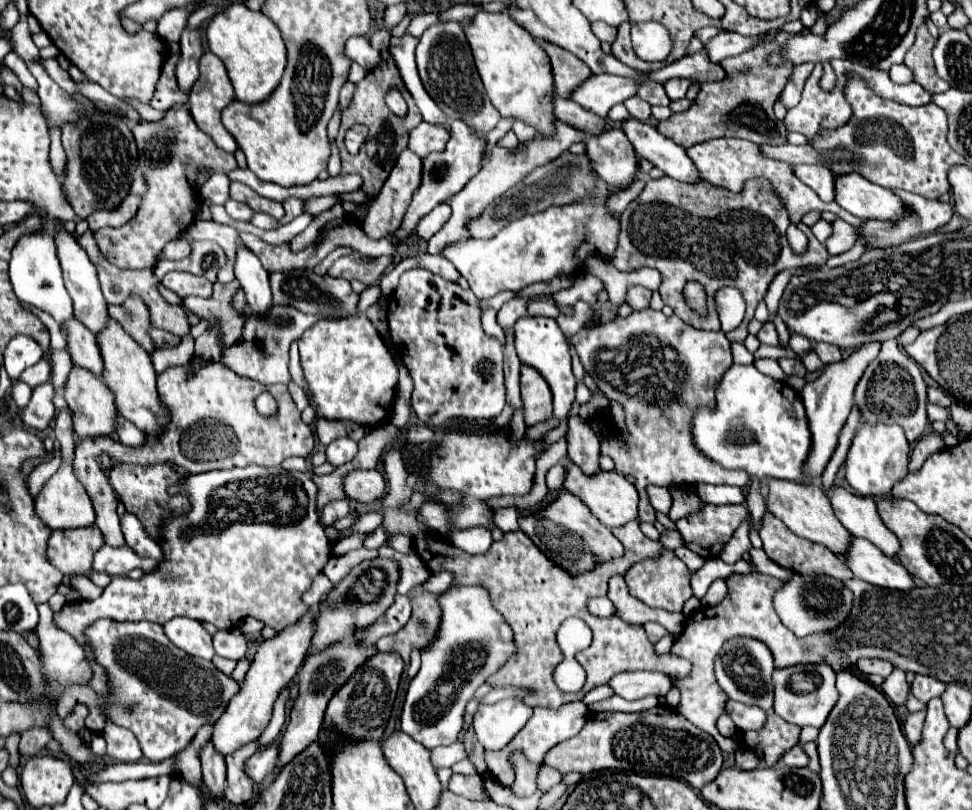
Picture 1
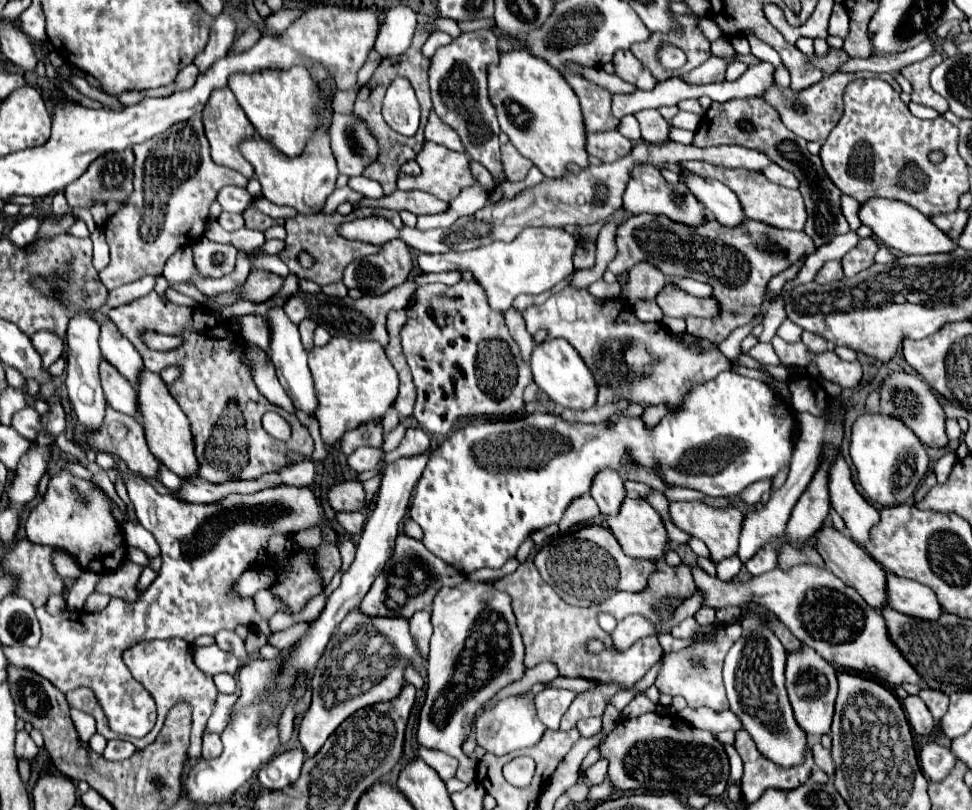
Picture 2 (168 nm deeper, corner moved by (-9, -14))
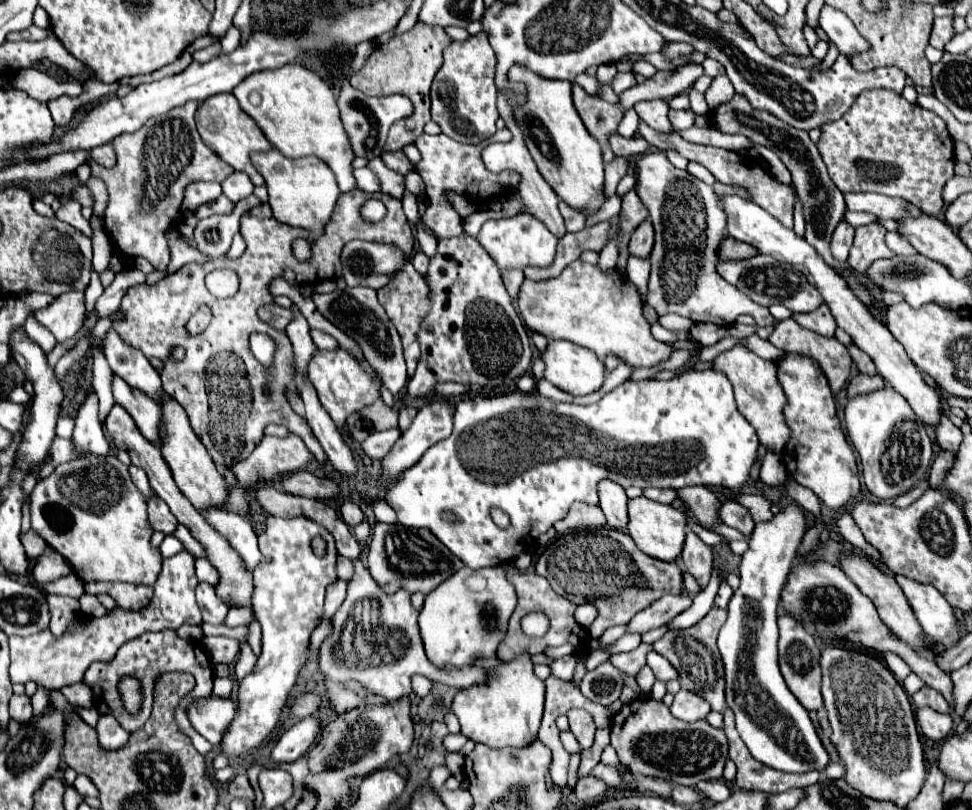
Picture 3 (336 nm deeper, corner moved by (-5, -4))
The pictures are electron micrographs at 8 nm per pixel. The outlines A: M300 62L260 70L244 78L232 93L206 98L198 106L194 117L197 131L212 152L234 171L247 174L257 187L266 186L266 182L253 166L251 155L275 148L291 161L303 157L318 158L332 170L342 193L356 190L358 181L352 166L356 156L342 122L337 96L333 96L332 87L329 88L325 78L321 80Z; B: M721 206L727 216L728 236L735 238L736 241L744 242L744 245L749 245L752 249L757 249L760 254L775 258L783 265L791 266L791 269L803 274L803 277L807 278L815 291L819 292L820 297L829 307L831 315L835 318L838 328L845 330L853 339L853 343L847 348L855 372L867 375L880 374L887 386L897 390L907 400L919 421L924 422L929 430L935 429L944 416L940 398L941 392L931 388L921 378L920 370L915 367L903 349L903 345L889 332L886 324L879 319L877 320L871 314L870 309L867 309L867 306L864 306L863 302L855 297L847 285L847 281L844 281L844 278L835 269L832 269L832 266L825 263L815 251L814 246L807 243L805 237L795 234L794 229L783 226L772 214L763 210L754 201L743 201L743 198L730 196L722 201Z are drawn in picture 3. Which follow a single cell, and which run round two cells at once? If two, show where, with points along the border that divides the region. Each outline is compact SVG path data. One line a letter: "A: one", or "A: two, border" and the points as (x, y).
A: two, border (232, 92), (238, 105), (254, 121), (272, 147)
B: two, border (853, 343), (872, 359), (877, 372)

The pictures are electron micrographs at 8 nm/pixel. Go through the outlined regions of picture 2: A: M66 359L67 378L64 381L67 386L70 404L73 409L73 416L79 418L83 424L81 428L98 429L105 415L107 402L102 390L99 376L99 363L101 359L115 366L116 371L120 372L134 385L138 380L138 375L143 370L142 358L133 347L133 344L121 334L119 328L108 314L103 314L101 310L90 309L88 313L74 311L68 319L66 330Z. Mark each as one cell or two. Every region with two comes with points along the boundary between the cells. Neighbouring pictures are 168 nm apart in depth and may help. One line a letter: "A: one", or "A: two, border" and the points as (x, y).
A: two, border (88, 313), (98, 325), (97, 343), (102, 358)

